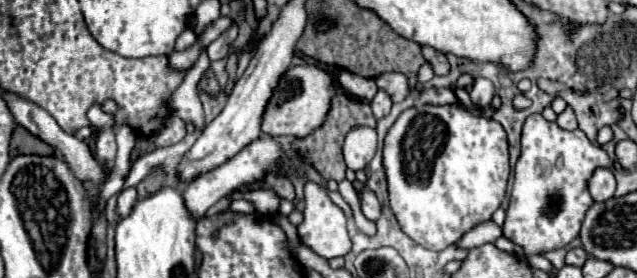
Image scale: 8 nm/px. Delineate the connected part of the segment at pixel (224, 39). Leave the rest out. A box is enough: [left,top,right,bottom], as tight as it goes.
[207,24,237,60]

